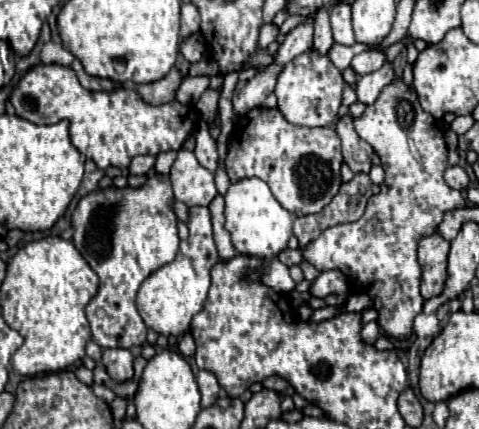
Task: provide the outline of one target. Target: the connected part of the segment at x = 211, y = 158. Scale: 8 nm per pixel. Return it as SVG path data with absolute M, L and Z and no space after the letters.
M200 122L198 130L196 130L196 148L194 154L200 162L200 166L204 166L206 170L210 170L212 174L218 170L218 152L216 152L216 142L210 138L210 130L206 122Z

